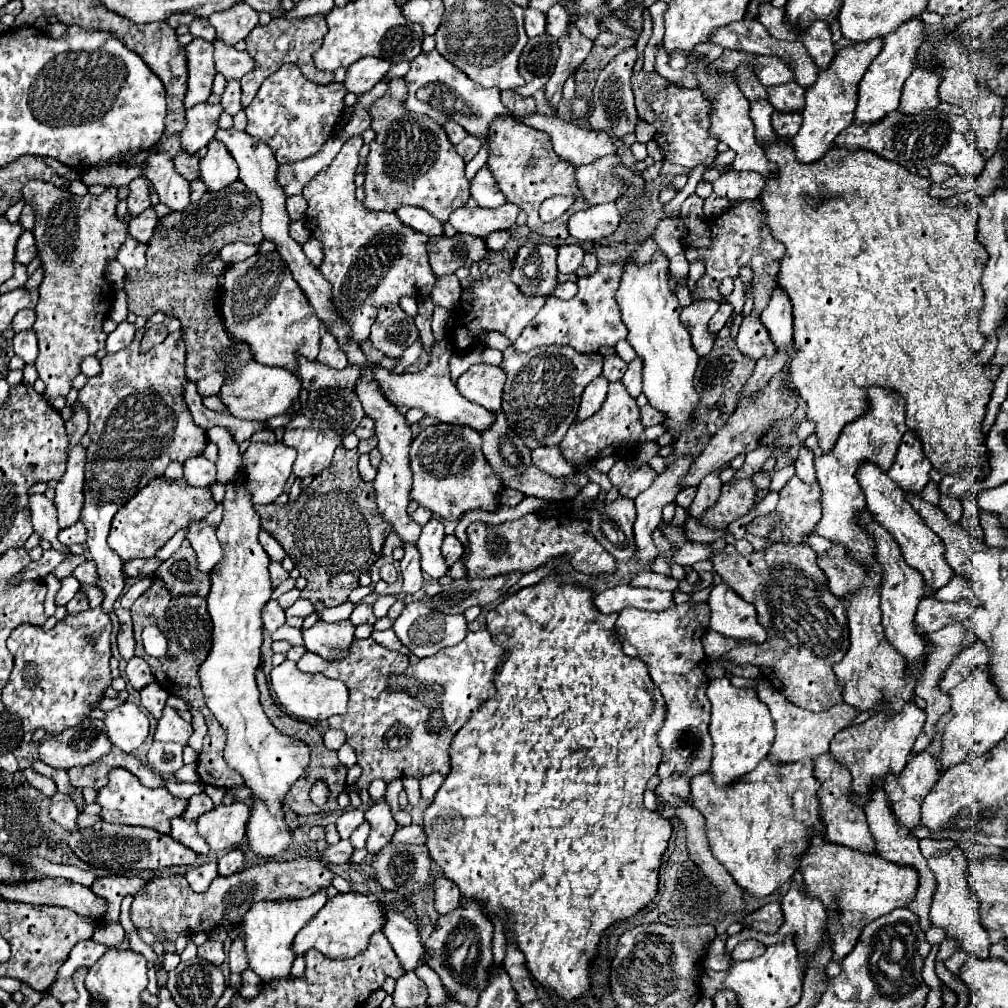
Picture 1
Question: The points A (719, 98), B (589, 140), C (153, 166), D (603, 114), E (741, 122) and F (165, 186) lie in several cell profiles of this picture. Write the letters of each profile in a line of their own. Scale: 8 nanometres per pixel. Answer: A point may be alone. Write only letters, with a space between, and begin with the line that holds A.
A E
B
C F
D

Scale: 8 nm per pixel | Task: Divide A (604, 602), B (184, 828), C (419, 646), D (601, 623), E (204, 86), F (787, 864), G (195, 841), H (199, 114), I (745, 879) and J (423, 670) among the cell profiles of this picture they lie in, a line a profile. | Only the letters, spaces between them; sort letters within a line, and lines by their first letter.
A
B G
C
D
E
F I
H
J

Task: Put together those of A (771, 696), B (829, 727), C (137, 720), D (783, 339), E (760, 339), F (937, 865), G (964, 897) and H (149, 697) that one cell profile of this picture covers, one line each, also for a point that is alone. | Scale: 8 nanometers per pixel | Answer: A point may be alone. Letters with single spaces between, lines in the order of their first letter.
A B
C
D
E
F G
H

